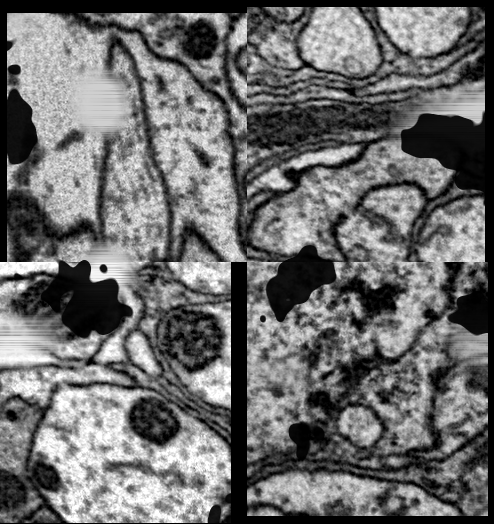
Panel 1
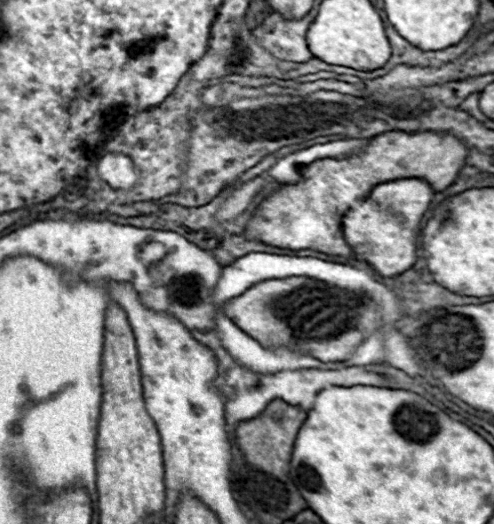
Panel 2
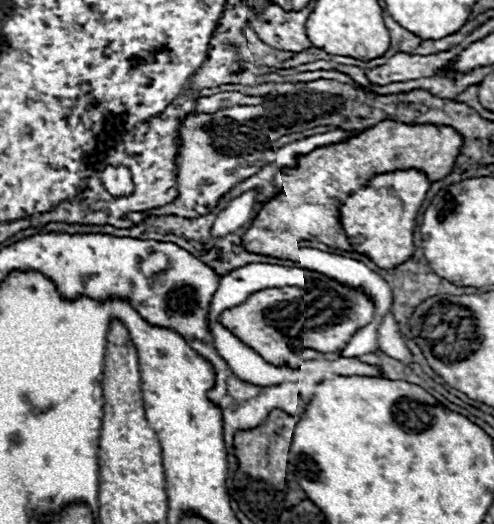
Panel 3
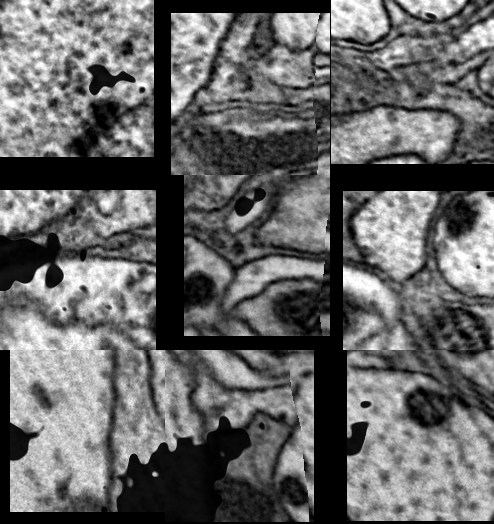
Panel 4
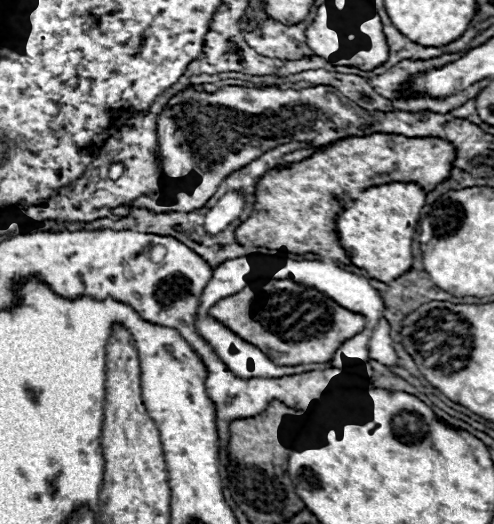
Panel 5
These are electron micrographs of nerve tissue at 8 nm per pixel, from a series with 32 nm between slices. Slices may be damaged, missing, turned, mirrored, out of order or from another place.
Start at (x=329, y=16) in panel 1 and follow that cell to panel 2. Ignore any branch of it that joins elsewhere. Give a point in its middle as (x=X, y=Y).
(x=347, y=25)

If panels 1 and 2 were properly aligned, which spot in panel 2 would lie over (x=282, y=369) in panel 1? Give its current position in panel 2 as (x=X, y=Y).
(x=41, y=115)

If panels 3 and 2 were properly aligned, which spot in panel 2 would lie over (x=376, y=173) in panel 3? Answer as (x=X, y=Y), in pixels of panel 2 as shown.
(x=376, y=183)

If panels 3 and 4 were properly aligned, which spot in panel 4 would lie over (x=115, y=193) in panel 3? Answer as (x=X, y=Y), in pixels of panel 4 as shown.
(x=107, y=213)

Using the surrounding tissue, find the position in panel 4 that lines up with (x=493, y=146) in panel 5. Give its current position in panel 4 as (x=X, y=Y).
(x=493, y=120)

